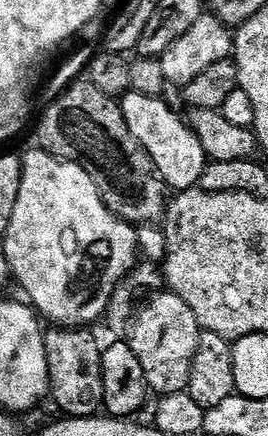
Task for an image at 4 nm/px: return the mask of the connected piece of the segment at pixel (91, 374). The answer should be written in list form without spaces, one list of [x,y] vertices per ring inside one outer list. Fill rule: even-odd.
[[[56,331],[60,333],[45,332],[44,346],[48,352],[48,384],[50,386],[51,400],[56,400],[56,405],[61,409],[61,414],[68,417],[94,417],[101,412],[103,399],[103,371],[100,370],[101,350],[92,349],[88,341],[80,345],[80,341],[72,331]]]

